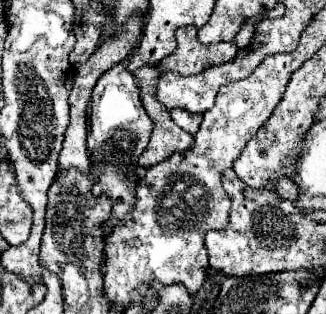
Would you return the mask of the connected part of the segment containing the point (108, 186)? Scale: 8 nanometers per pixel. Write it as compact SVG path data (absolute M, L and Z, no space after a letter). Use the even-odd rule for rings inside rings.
M122 59L118 65L108 69L96 83L90 103L90 135L88 135L88 153L94 163L94 187L92 195L106 195L114 205L110 219L104 221L102 233L104 239L122 223L122 219L136 205L136 187L140 183L138 171L146 171L138 165L140 153L146 149L146 143L152 133L152 119L146 115L140 101L140 87L132 71L128 71L128 59Z

